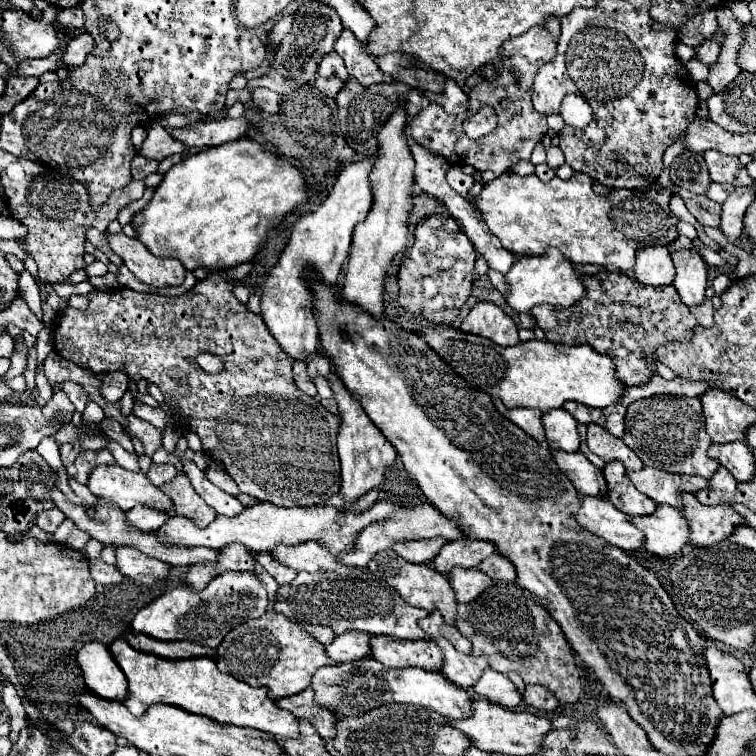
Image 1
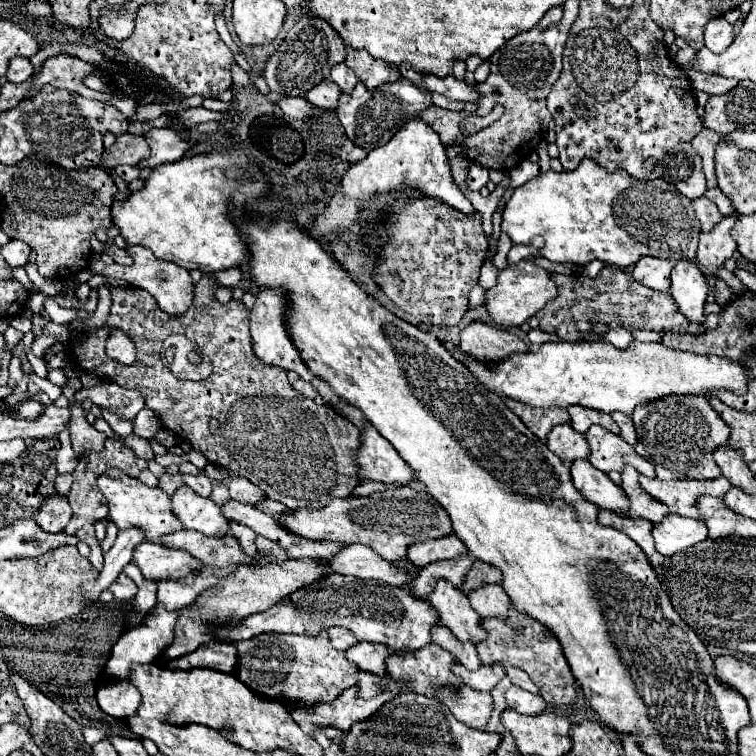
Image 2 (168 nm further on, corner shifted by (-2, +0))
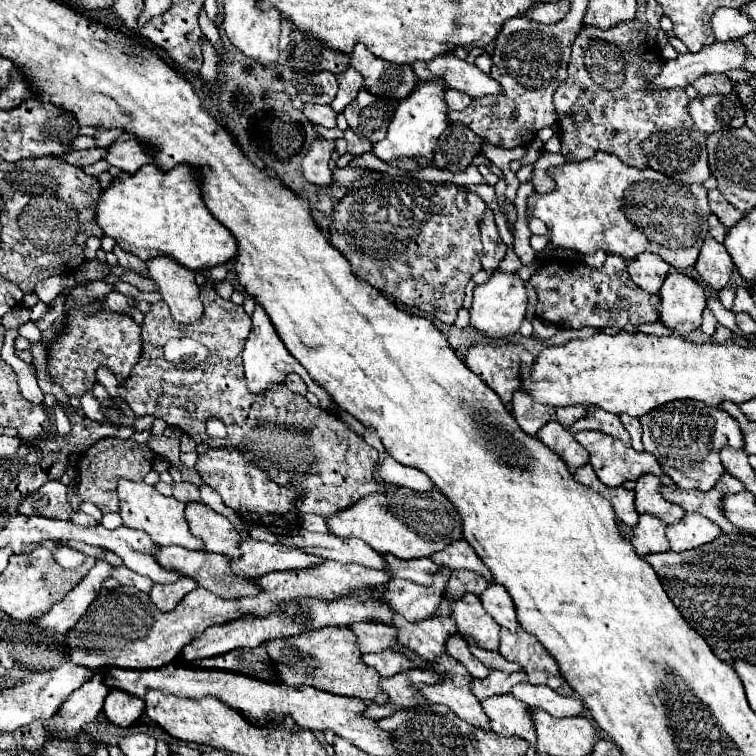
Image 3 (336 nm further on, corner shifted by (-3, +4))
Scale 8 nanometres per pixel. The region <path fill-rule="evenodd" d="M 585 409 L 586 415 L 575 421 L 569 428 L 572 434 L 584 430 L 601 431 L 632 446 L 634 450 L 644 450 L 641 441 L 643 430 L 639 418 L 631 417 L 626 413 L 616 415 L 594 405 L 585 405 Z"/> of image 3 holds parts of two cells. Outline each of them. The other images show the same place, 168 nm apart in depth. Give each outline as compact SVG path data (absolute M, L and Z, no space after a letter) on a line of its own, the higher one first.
M585 405L585 409L586 415L575 421L569 428L572 434L584 430L601 431L631 446L631 437L620 422L619 415L604 411L601 407L594 405Z
M626 413L620 414L619 418L620 418L620 422L622 422L622 425L624 425L626 430L628 430L628 433L631 437L632 448L634 448L634 450L637 451L643 451L644 446L641 441L643 430L639 418L631 417Z

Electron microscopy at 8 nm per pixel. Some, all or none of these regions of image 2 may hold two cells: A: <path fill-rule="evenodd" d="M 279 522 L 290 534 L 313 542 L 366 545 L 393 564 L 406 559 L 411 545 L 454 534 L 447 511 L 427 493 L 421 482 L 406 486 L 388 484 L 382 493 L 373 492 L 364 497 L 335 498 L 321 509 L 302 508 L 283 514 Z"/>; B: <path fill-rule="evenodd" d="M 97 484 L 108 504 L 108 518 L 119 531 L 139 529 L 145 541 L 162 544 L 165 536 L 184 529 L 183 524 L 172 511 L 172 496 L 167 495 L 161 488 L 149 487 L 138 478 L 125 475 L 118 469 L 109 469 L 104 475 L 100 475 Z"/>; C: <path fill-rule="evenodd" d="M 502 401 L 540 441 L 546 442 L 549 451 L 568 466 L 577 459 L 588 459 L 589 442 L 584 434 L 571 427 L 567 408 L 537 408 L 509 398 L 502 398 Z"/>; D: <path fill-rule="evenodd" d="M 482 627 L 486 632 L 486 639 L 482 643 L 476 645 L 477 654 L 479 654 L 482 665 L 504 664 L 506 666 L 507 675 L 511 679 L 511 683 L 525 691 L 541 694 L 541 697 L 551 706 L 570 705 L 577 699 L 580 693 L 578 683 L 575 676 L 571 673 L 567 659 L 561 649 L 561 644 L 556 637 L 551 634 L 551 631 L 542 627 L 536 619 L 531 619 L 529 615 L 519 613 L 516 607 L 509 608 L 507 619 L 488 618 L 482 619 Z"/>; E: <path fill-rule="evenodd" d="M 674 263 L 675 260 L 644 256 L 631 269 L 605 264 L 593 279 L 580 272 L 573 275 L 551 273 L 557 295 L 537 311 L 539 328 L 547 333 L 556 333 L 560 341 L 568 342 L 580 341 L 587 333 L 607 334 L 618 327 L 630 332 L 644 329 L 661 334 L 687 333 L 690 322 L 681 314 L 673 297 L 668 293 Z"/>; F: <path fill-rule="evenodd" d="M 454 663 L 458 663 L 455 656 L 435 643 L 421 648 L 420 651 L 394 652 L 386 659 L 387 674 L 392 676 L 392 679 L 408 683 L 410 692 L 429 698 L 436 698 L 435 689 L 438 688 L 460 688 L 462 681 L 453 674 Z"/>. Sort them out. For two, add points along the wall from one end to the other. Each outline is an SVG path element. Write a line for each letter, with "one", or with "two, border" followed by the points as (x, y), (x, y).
A: one
B: one
C: two, border (569, 424), (557, 423), (547, 433), (546, 441)
D: two, border (506, 666), (512, 665), (520, 668), (535, 685), (539, 693)
E: two, border (630, 269), (630, 274), (637, 281), (654, 290), (667, 292)
F: one

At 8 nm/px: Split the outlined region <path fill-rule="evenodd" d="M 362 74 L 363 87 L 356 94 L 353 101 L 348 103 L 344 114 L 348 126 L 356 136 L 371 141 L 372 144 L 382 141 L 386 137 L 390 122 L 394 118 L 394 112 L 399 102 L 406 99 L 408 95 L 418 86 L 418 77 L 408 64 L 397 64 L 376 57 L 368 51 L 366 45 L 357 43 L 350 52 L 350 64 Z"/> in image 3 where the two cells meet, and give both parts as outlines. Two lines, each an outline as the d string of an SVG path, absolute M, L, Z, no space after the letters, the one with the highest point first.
M357 43L350 52L349 66L362 74L366 90L389 100L406 99L418 86L418 77L411 65L380 59L362 43Z
M363 86L343 115L356 136L375 144L386 137L399 102L374 95Z

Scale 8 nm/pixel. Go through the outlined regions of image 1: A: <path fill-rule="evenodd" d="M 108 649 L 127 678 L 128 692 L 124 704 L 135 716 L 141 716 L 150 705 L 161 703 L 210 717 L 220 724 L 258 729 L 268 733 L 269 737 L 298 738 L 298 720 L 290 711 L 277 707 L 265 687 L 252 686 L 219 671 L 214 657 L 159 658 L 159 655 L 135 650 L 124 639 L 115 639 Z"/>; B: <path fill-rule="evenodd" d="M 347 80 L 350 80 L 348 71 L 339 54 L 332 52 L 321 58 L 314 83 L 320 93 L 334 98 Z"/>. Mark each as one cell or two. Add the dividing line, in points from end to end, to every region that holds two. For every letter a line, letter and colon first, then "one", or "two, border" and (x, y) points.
A: one
B: two, border (316, 76), (327, 77), (336, 75), (345, 82)

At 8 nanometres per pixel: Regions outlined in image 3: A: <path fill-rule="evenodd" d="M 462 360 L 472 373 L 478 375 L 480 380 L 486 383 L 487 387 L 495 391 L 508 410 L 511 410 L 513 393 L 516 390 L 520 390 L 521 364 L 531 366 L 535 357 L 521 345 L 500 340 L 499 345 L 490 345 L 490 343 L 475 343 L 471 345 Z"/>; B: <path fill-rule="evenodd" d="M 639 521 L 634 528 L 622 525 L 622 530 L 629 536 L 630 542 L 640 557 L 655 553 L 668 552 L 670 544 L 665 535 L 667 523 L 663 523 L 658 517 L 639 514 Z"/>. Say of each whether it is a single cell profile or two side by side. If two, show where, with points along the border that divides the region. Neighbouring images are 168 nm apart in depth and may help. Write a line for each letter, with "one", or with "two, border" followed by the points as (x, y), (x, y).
A: one
B: one

